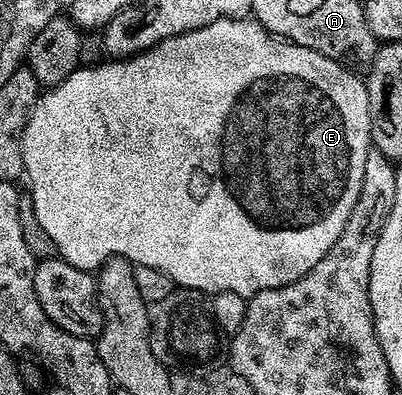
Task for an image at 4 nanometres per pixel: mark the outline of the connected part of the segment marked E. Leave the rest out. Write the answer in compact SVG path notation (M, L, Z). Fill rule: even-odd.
M254 18L246 19L218 19L201 29L186 31L180 35L169 37L157 45L153 45L148 51L140 51L138 55L131 55L127 59L111 59L94 65L80 65L65 81L61 81L56 87L44 90L35 107L31 111L29 121L23 130L23 169L25 180L31 186L29 198L33 209L37 213L37 221L41 221L41 229L49 233L49 241L53 241L58 258L63 259L69 265L73 265L82 271L98 272L103 264L111 259L126 259L135 267L152 267L162 275L168 275L180 288L210 293L210 291L228 291L231 295L243 295L250 297L289 285L305 273L309 273L333 249L337 237L345 229L349 221L349 213L353 213L353 205L357 205L357 197L361 193L361 176L365 174L365 157L372 150L371 142L371 114L369 113L369 97L367 96L367 84L362 78L354 75L354 70L348 69L344 64L333 61L313 49L305 49L301 45L275 35L267 28L262 27Z

